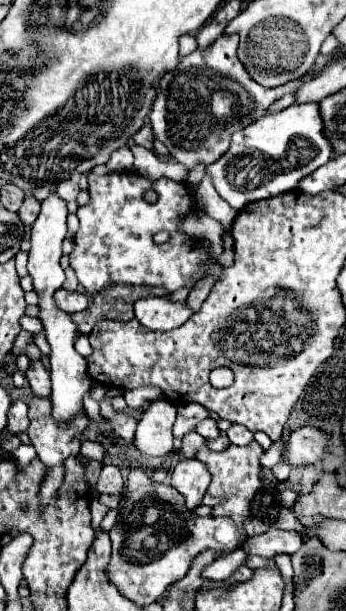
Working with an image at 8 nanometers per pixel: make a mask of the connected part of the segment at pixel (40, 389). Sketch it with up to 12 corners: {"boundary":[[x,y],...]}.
{"boundary":[[40,360],[24,376],[36,396],[50,396],[50,376]]}

